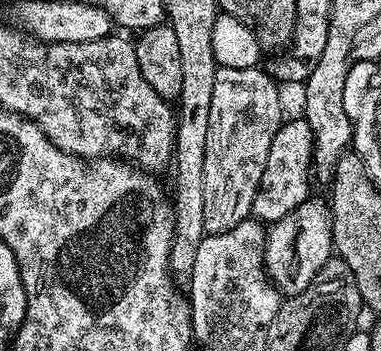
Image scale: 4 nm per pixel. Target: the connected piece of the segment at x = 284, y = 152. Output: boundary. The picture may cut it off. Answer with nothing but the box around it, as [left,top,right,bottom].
[252,118,316,222]

